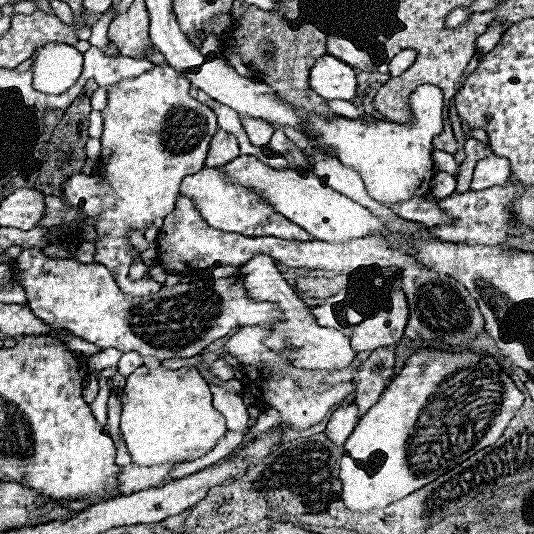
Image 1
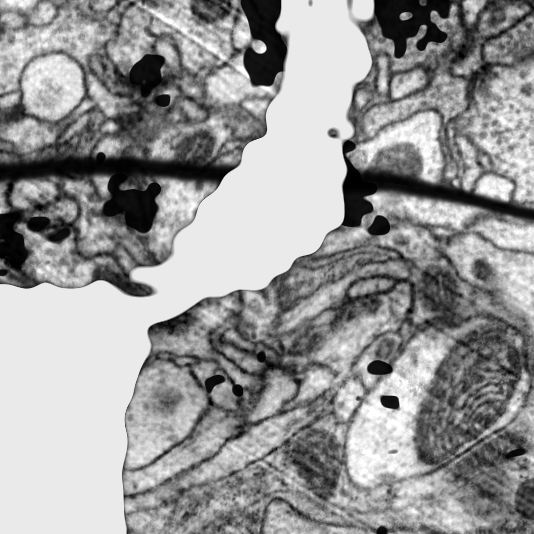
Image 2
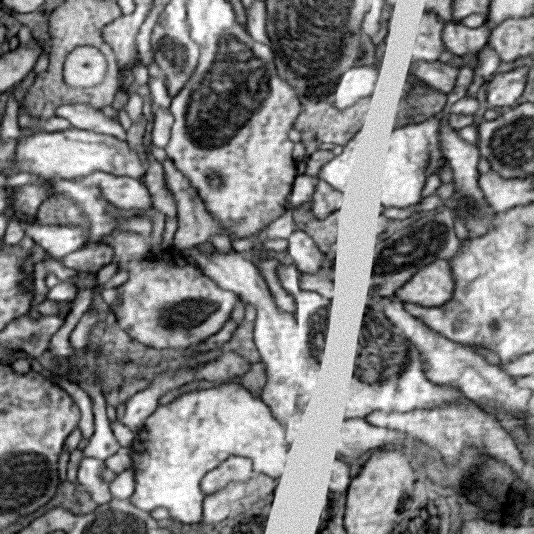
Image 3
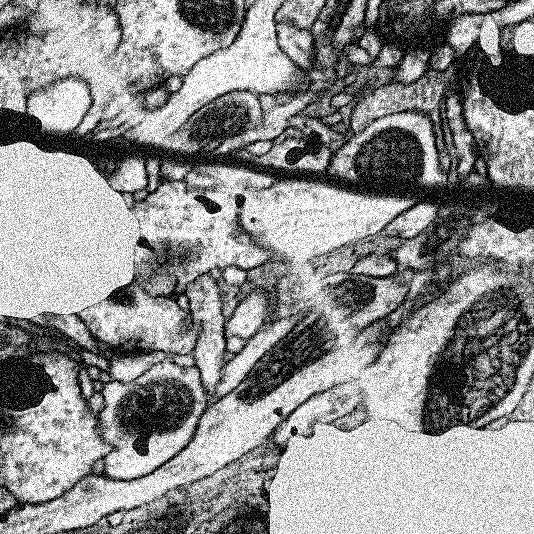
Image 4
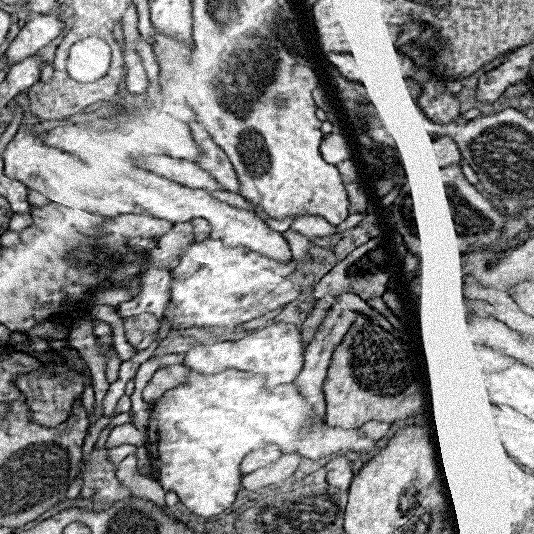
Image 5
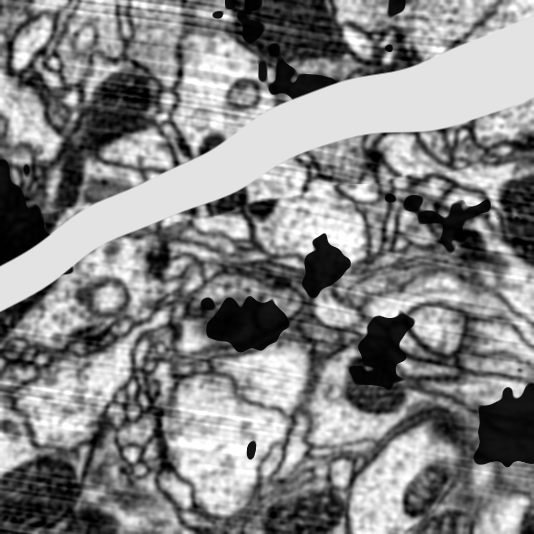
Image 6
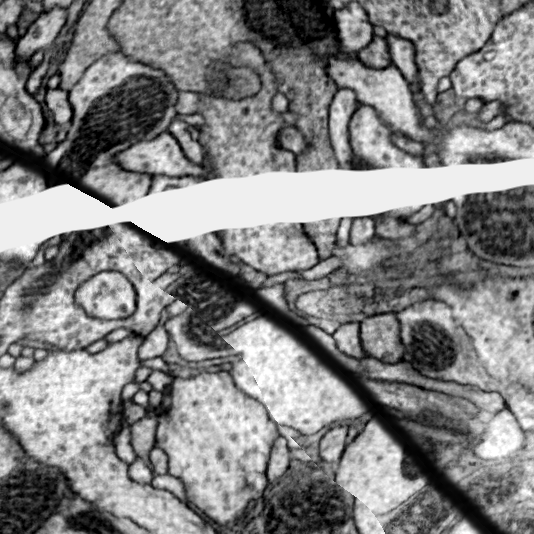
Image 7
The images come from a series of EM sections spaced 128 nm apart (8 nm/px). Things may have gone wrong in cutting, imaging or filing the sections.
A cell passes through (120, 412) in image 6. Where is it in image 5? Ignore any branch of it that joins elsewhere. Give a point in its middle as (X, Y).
(82, 340)

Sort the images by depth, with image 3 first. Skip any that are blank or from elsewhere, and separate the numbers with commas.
3, 5, 6, 7, 1, 2, 4

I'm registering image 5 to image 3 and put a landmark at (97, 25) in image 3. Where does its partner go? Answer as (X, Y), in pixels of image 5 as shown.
(100, 13)

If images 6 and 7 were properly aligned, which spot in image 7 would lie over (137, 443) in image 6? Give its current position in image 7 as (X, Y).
(138, 448)

